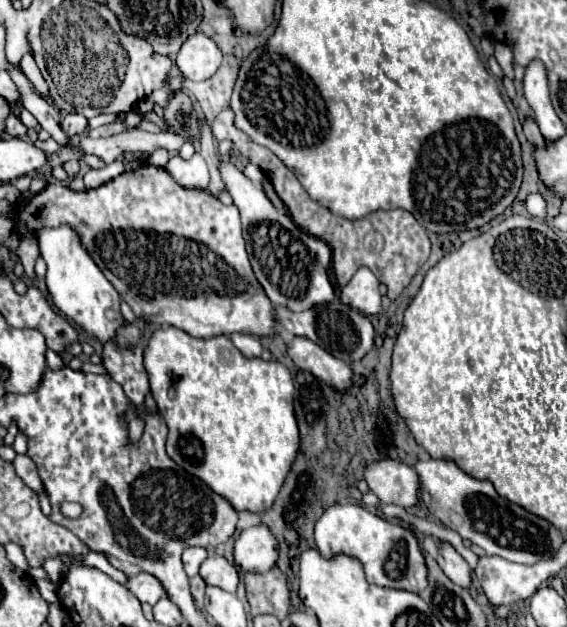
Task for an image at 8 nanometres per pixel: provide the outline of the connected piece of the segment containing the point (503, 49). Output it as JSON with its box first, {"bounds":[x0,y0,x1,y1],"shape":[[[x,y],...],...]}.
{"bounds":[494,41,513,80],"shape":[[[496,41],[494,45],[494,56],[503,71],[506,72],[506,75],[513,80],[513,53],[509,45],[500,41]]]}

